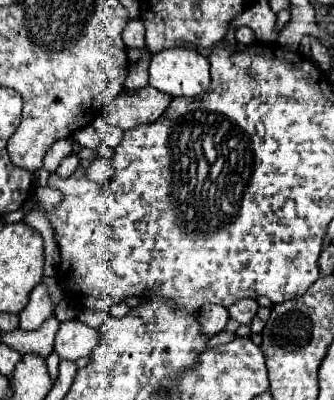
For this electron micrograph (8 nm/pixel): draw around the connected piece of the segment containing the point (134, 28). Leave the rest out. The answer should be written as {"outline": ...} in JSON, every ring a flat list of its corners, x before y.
{"outline":[[130,20,122,32,122,40,126,42,128,48,144,48,146,38,144,38,144,26,138,20]]}

